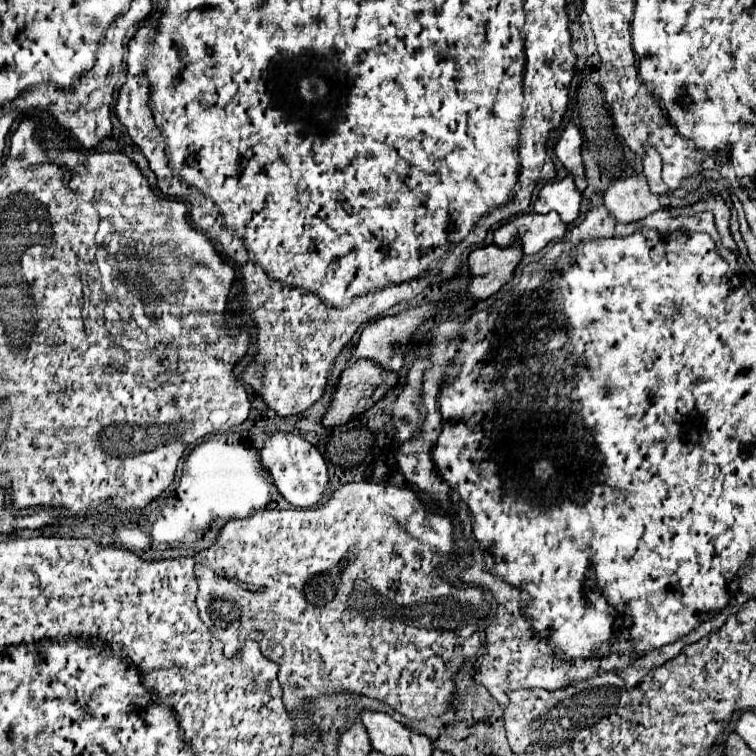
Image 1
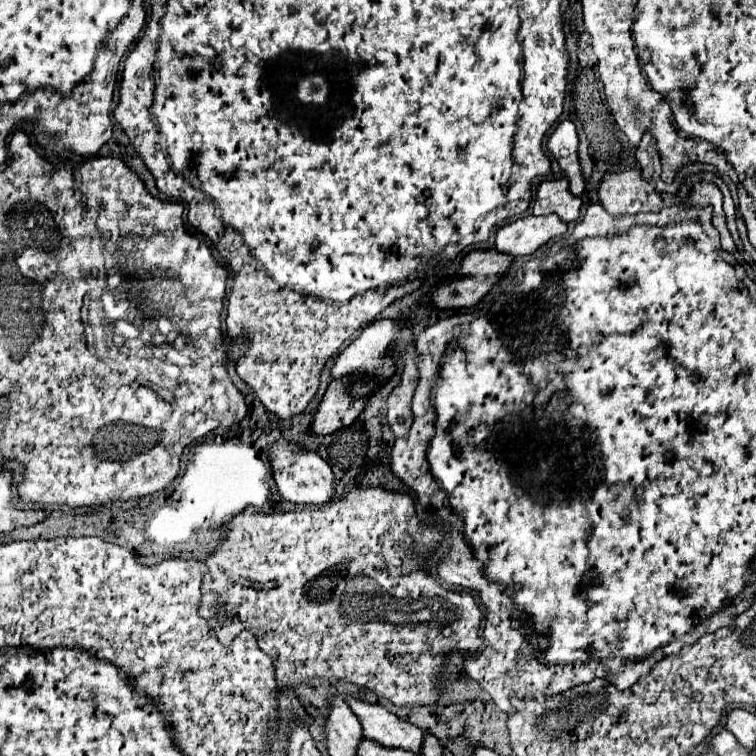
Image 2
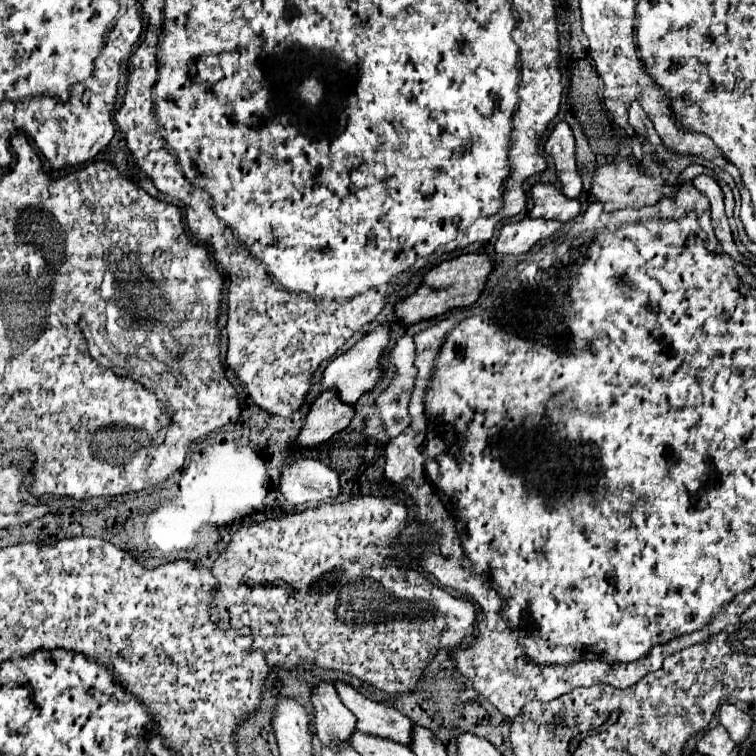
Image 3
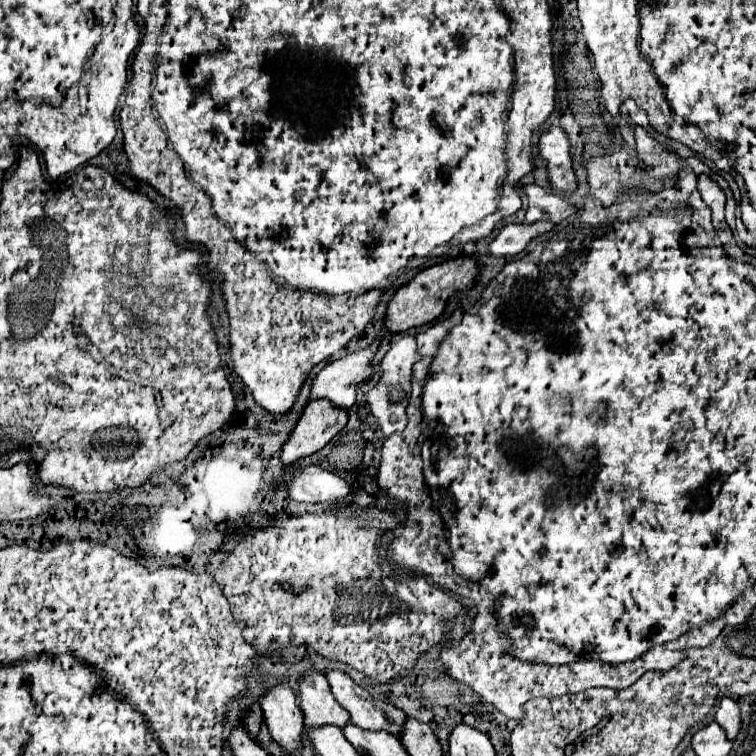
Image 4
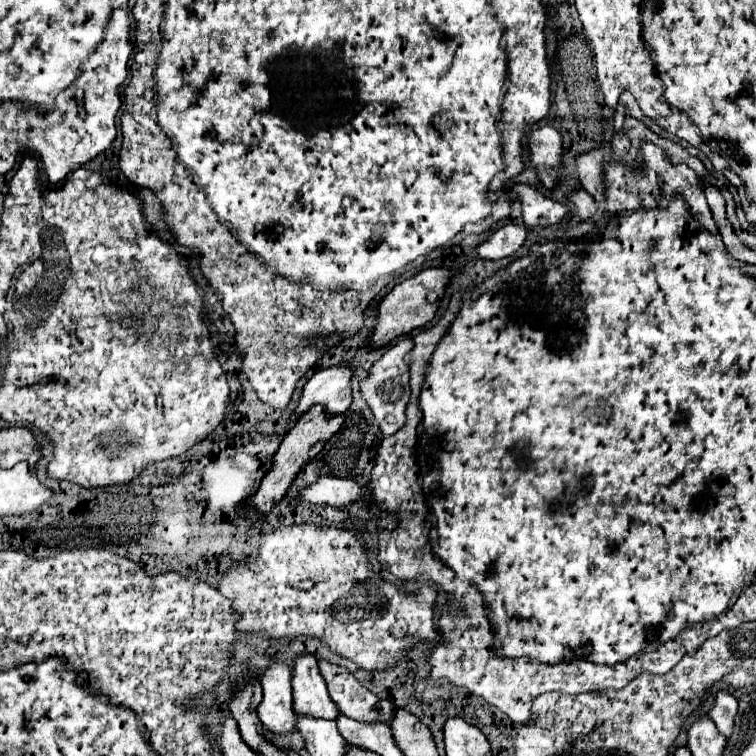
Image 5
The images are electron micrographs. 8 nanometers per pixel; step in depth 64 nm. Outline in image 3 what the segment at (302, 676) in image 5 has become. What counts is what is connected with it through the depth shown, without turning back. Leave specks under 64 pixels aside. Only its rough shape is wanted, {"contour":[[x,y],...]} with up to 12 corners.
{"contour":[[328,682],[310,692],[312,724],[322,744],[346,742],[354,714]]}

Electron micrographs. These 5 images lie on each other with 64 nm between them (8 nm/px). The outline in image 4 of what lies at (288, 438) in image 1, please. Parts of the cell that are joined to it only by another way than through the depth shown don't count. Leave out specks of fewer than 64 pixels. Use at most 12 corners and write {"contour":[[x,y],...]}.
{"contour":[[320,466],[302,468],[288,488],[296,502],[342,502],[352,488]]}

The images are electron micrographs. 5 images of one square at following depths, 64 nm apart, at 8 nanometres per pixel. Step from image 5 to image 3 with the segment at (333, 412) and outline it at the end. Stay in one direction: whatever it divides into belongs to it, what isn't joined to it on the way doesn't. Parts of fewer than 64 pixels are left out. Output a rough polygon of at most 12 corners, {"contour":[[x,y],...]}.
{"contour":[[378,326],[324,370],[344,404],[376,386],[388,328]]}

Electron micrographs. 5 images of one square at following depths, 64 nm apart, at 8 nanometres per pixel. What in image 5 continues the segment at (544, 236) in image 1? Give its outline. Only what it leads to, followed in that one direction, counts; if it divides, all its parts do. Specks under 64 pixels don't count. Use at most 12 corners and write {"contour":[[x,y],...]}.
{"contour":[[506,224],[480,244],[482,260],[518,252],[528,228]]}

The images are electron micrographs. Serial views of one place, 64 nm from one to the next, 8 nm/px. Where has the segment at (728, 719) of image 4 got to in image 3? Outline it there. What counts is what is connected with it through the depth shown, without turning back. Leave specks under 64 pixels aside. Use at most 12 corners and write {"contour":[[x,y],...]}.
{"contour":[[730,702],[718,710],[720,724],[734,742],[750,730],[750,716]]}

